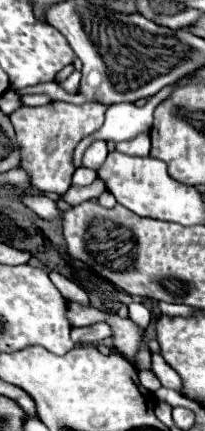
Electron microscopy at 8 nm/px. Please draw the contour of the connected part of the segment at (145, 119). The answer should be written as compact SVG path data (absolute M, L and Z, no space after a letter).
M178 83L161 89L154 97L148 99L148 103L144 107L136 107L134 103L120 103L120 105L108 107L104 125L77 145L73 154L74 169L82 166L84 152L94 141L104 140L118 143L118 141L132 139L134 135L138 135L142 131L150 131L152 111L178 87Z

